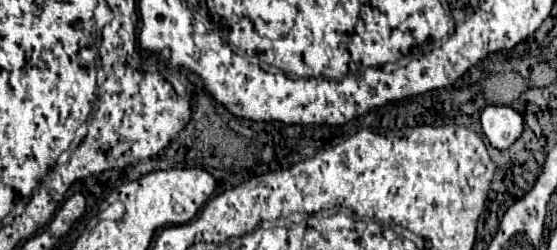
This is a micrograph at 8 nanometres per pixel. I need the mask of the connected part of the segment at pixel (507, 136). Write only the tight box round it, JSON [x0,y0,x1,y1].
[481,106,523,148]

